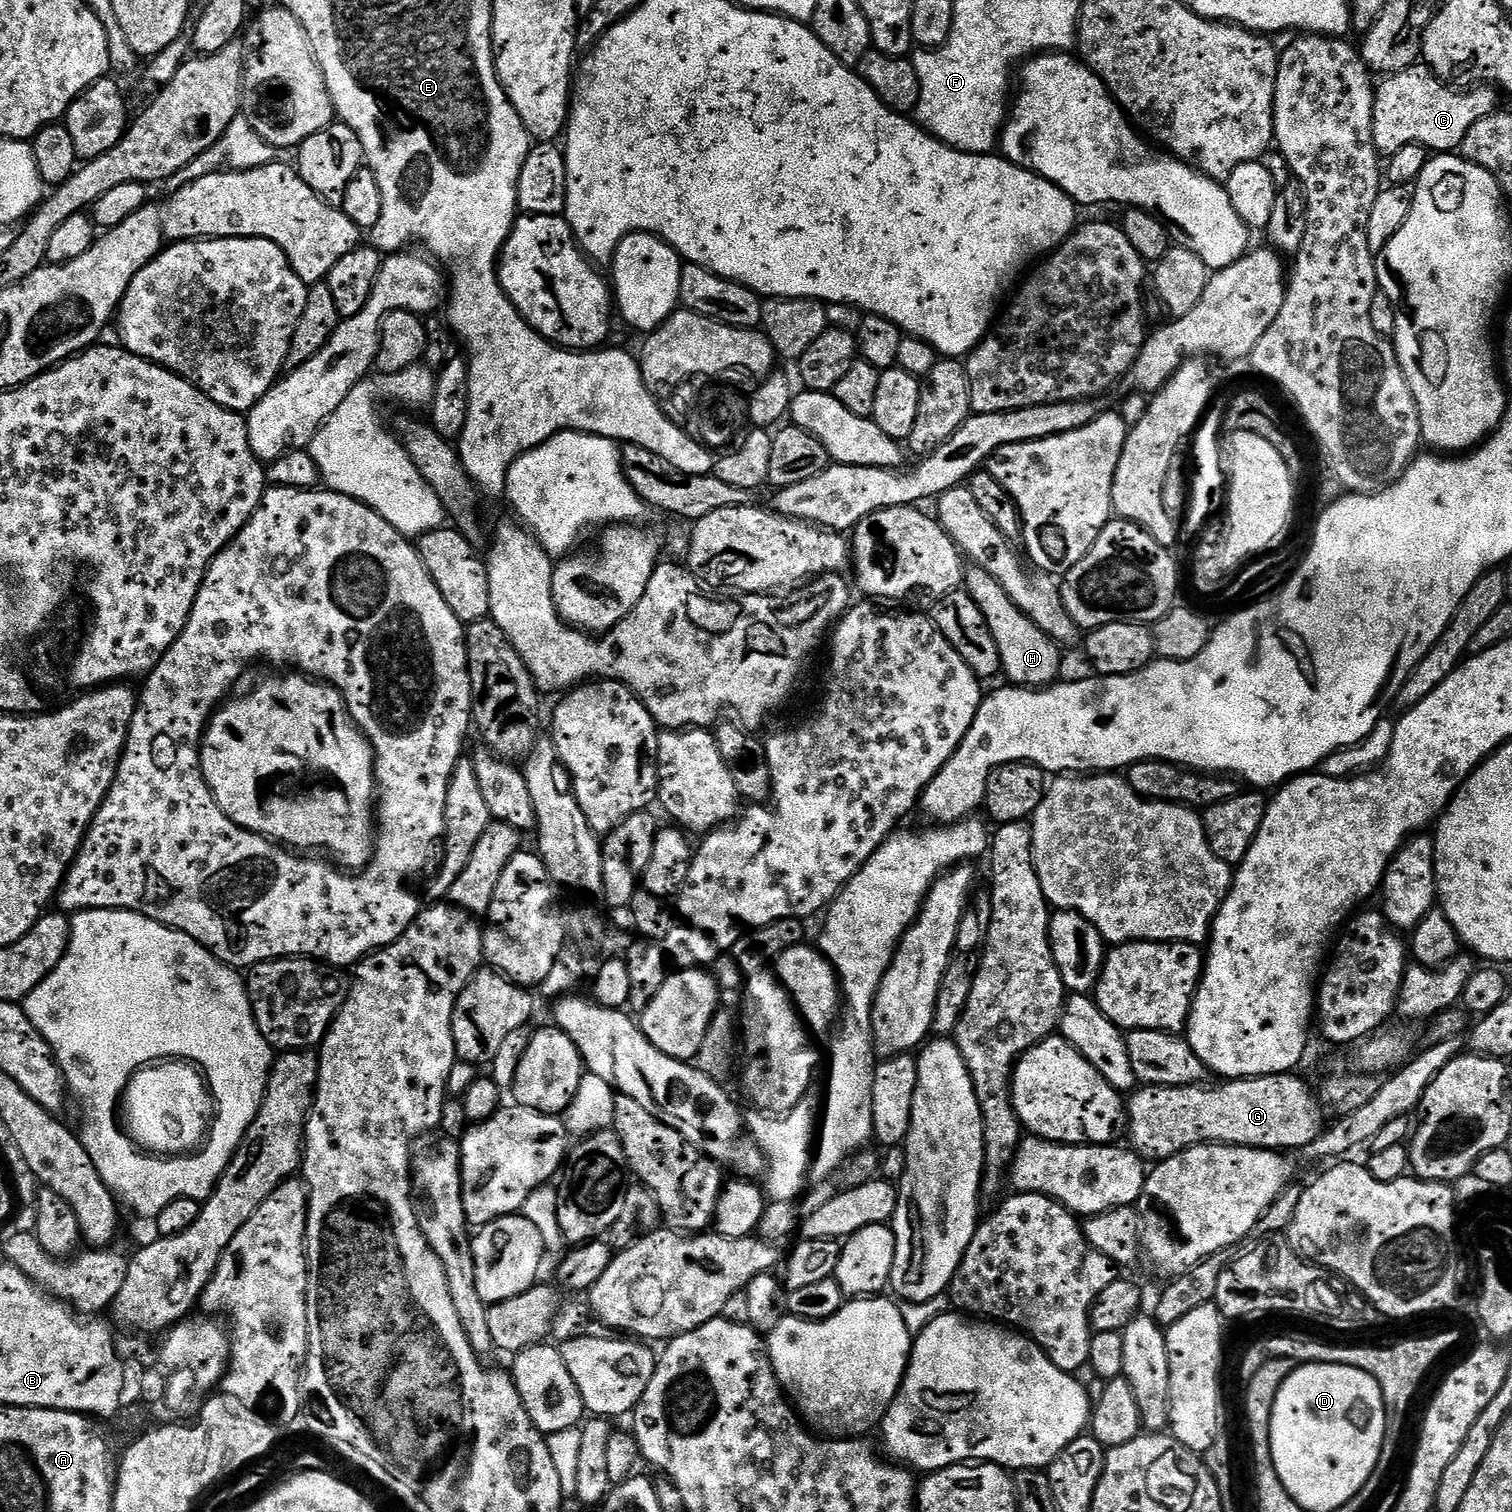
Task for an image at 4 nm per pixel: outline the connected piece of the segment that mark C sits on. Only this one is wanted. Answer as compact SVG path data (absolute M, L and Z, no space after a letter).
M1423 62L1385 75L1381 80L1384 81L1381 84L1379 81L1374 88L1374 146L1384 158L1411 144L1421 144L1436 154L1451 153L1459 149L1474 122L1492 115L1498 108L1495 87L1476 86L1471 90L1457 90Z

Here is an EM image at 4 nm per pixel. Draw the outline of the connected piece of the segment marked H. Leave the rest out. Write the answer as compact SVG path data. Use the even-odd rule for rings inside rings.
M972 566L966 572L966 591L978 602L982 614L986 614L986 626L998 642L1000 667L1003 675L1009 676L1016 686L1043 688L1055 681L1060 672L1060 648L1057 641L1051 640L1026 613L1013 602L997 580L980 567Z

